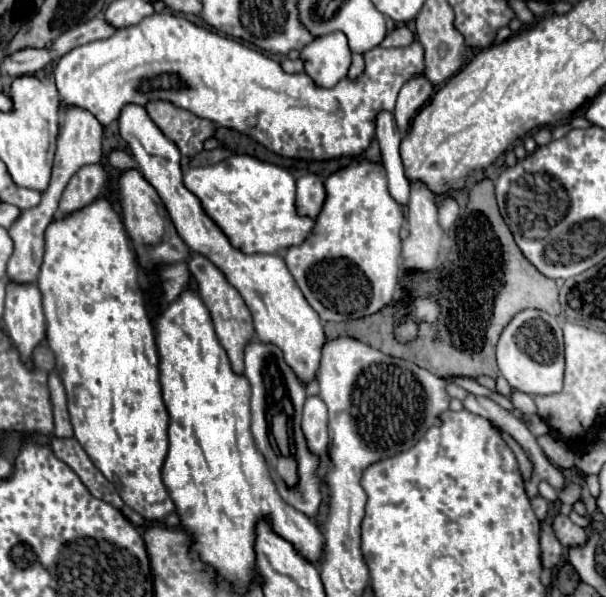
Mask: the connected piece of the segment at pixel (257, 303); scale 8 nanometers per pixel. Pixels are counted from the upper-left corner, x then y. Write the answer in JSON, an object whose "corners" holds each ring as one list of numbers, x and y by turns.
{"corners":[[135,103,125,105,119,115,119,133,127,141,131,155,139,165,139,171,155,187,161,201,165,203,181,239,189,245,191,251,207,257,241,293,245,305,255,317,257,339,279,345,279,349,283,349,283,359,287,361,287,365,291,365,295,377,299,377,299,383,307,385,309,379,315,379,319,373,321,349,325,345,323,325,319,321,319,315,311,309,311,305,295,285,295,279,291,277,285,261,279,255,245,255,239,249,231,247,223,231,205,215,199,199,189,189,185,189,179,165,181,153,177,145,169,141,151,121,145,107]]}

